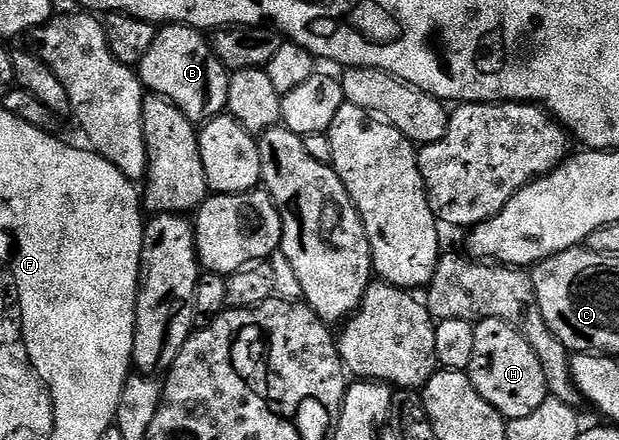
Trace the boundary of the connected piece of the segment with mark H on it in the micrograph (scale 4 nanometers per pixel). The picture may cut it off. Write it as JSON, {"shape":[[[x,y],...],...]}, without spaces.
{"shape":[[[479,319],[474,323],[474,332],[476,350],[472,352],[468,374],[476,393],[480,393],[480,397],[484,397],[484,401],[495,407],[507,421],[536,413],[548,392],[544,369],[540,369],[540,357],[536,357],[532,345],[528,345],[528,341],[524,341],[524,337],[503,319]]]}

